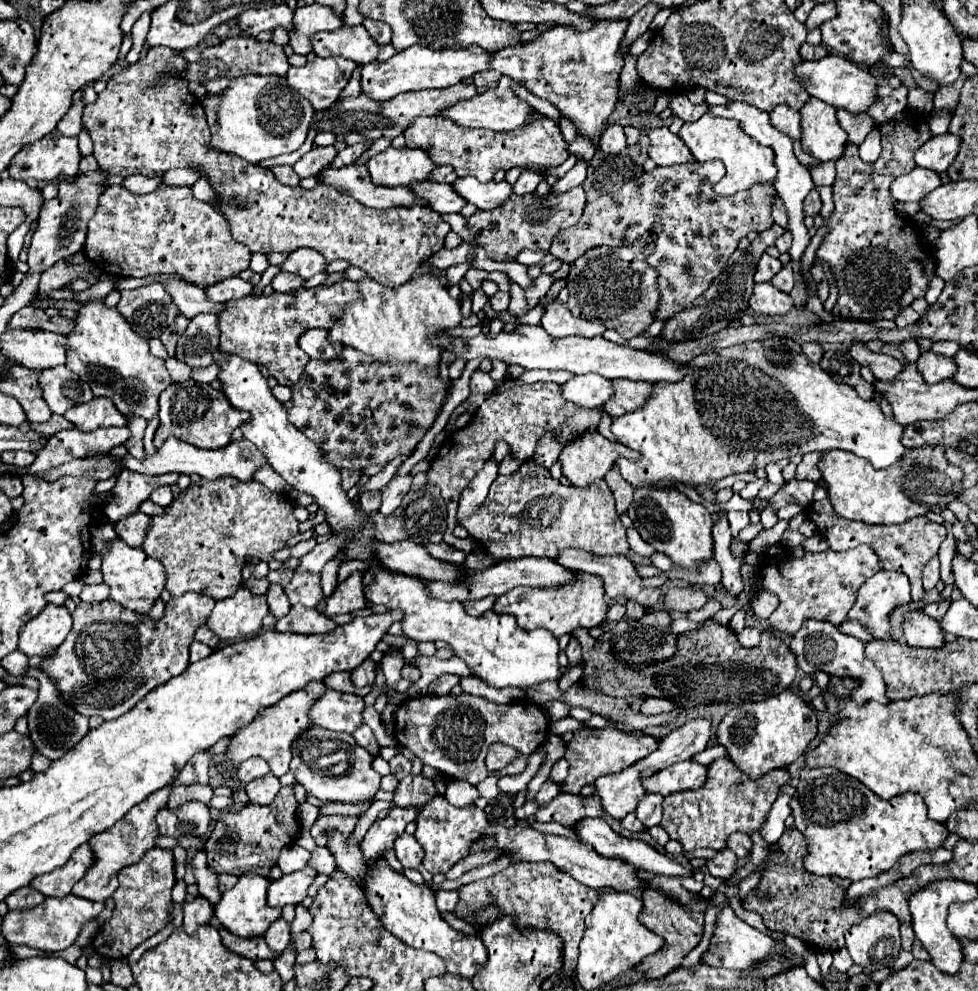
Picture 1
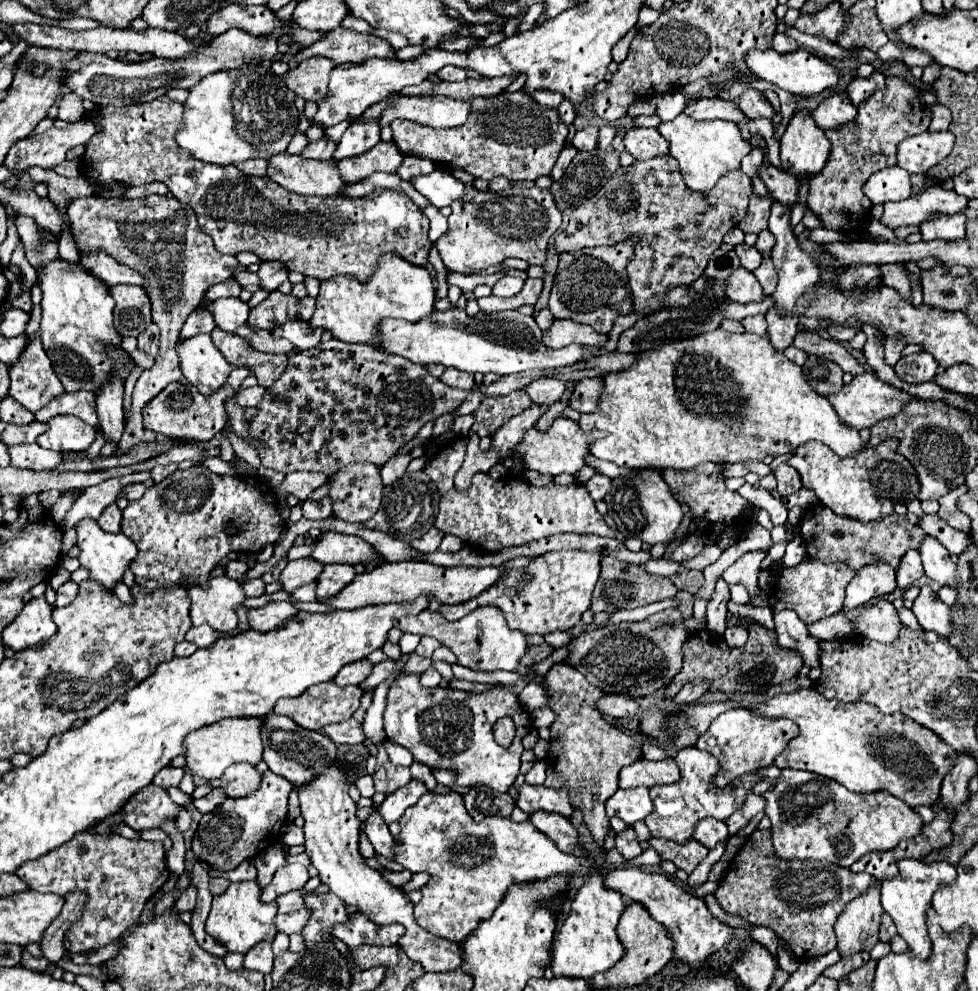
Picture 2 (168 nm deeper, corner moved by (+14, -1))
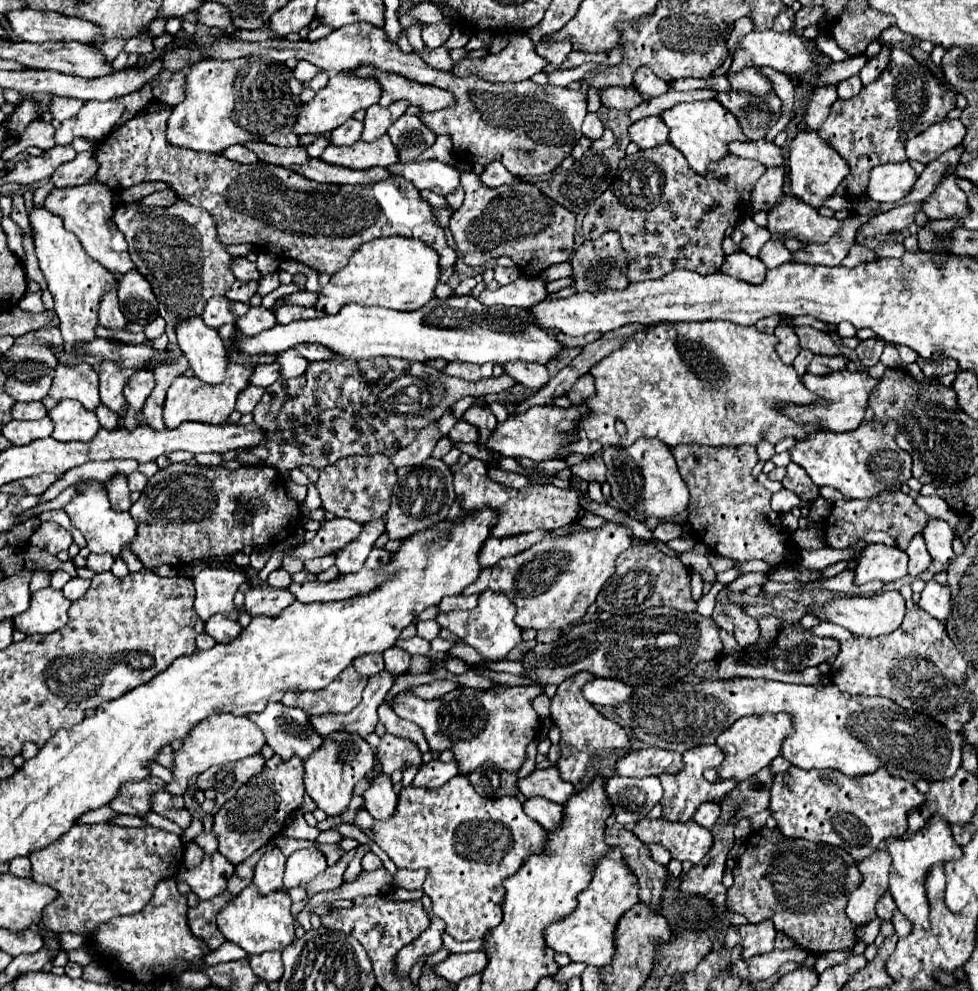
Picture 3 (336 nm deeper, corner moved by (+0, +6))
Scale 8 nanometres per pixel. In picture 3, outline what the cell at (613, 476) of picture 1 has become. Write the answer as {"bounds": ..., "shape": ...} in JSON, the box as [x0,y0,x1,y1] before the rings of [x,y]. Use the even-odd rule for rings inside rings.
{"bounds":[571,457,607,485],"shape":[[[589,457],[587,461],[573,465],[571,471],[573,471],[573,475],[577,475],[585,481],[597,481],[599,485],[605,483],[605,475],[607,475],[607,467],[601,461],[601,457]]]}

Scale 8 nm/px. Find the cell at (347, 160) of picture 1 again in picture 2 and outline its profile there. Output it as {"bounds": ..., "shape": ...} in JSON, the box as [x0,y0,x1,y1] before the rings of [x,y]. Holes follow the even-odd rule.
{"bounds":[333,120,381,160],"shape":[[[353,120],[349,124],[349,128],[345,130],[345,134],[341,136],[333,158],[343,160],[343,158],[359,156],[359,154],[371,150],[373,144],[379,142],[379,130],[381,128],[379,128],[377,120],[369,120],[369,122]]]}

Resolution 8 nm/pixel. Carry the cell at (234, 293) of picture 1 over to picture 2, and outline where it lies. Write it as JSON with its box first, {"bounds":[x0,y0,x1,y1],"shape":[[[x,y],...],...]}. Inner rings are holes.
{"bounds":[205,278,241,302],"shape":[[[229,278],[229,280],[221,282],[221,284],[211,286],[205,298],[213,302],[213,300],[219,300],[219,298],[231,298],[231,296],[233,296],[233,298],[239,298],[239,294],[241,294],[241,286],[235,284],[233,278]]]}

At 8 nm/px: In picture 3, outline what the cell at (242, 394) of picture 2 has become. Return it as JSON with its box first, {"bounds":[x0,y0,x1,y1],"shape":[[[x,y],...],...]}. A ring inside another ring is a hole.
{"bounds":[237,385,265,413],"shape":[[[247,385],[247,389],[243,389],[243,393],[239,393],[239,401],[237,401],[237,411],[241,413],[251,413],[255,409],[255,405],[261,401],[265,389],[263,387],[255,387],[255,385]]]}

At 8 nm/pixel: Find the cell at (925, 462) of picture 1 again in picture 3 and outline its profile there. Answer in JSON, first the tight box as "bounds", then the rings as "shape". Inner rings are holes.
{"bounds":[789,419,913,499],"shape":[[[875,419],[873,423],[865,421],[855,431],[817,431],[805,441],[797,441],[789,453],[791,461],[801,465],[815,485],[829,485],[847,499],[871,499],[881,493],[899,491],[901,485],[905,485],[913,477],[913,459],[909,453],[897,447],[897,433],[899,427],[895,425],[895,421],[881,425]]]}

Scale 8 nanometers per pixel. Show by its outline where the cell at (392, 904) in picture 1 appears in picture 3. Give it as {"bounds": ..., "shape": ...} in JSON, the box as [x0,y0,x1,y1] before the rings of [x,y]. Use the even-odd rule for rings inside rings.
{"bounds":[303,733,375,817],"shape":[[[331,733],[327,735],[327,745],[319,747],[307,761],[303,761],[303,767],[307,795],[315,801],[319,809],[327,813],[327,817],[339,817],[347,811],[353,799],[355,785],[365,779],[367,773],[373,773],[375,753],[361,737],[355,737],[351,733]]]}

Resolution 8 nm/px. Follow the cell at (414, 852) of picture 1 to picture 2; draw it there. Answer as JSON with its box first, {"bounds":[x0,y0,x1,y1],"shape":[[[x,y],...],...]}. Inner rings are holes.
{"bounds":[363,808,393,860],"shape":[[[373,808],[373,812],[365,818],[363,822],[363,830],[369,838],[369,842],[373,844],[377,854],[383,854],[385,858],[393,860],[393,836],[385,824],[385,820],[381,820],[381,814],[377,808]]]}

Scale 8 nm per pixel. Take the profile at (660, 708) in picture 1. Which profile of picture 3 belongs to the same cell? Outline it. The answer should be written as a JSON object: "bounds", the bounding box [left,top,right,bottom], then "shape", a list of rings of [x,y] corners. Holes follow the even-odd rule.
{"bounds":[583,677,633,707],"shape":[[[597,677],[595,681],[587,683],[583,687],[583,695],[587,701],[591,701],[593,705],[609,705],[609,707],[617,707],[625,701],[631,699],[633,689],[629,689],[627,685],[623,685],[621,681],[615,679],[601,679]]]}

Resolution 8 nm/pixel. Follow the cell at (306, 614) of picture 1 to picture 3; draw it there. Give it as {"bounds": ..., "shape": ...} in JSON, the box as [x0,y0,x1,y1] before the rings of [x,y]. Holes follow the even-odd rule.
{"bounds":[245,587,295,617],"shape":[[[265,587],[265,589],[245,591],[245,609],[251,617],[255,617],[255,615],[277,617],[293,601],[295,601],[295,595],[289,589]]]}

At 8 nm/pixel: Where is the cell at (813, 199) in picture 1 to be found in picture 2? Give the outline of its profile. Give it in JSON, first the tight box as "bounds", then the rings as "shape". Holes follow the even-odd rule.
{"bounds":[757,164,797,204],"shape":[[[761,164],[761,168],[757,170],[757,176],[761,178],[761,182],[767,186],[769,194],[779,200],[781,204],[795,204],[797,200],[797,180],[795,176],[789,176],[787,172],[775,168],[775,166],[767,166],[767,164]]]}

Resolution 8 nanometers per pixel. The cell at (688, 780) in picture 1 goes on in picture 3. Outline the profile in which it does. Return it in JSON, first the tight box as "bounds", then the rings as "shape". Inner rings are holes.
{"bounds":[615,749,683,777],"shape":[[[639,749],[625,753],[619,757],[615,765],[617,773],[623,777],[659,777],[663,773],[679,773],[683,769],[683,757],[675,751],[663,751],[663,749]]]}

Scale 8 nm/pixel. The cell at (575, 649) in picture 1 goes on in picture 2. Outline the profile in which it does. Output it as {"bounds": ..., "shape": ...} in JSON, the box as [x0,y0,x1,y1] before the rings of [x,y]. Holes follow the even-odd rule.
{"bounds":[545,664,641,848],"shape":[[[555,664],[545,674],[545,688],[549,696],[549,708],[557,714],[557,720],[549,726],[551,748],[547,752],[547,780],[545,786],[567,788],[569,800],[575,808],[583,810],[585,824],[599,848],[605,848],[605,836],[609,834],[609,816],[605,814],[605,800],[613,796],[617,786],[619,770],[641,758],[639,742],[629,732],[609,724],[593,708],[595,700],[601,698],[601,690],[585,680],[581,672],[571,666]]]}

